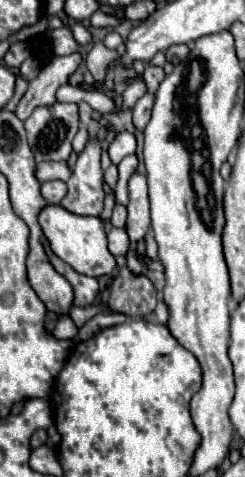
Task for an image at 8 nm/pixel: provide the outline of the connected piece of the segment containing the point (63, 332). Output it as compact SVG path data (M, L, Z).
M48 311L46 317L52 319L52 321L56 321L56 327L54 327L54 333L52 333L56 339L70 340L76 337L78 327L74 325L74 321L72 321L68 315L58 315L58 313Z

